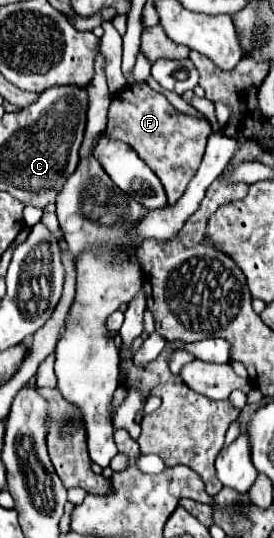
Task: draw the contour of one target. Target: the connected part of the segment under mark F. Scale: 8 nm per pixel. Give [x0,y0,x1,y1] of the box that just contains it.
[106,83,210,205]

